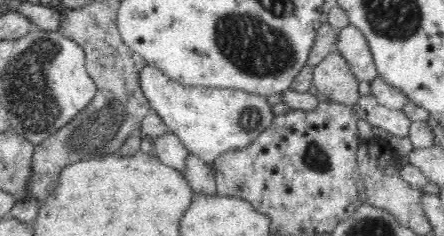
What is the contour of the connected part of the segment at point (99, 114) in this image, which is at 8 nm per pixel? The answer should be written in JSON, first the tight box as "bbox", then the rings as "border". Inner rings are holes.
{"bbox":[26,91,126,201],"border":[[[99,91],[83,113],[80,112],[62,129],[55,130],[49,139],[35,145],[26,196],[43,201],[59,183],[59,176],[65,167],[87,161],[88,158],[103,158],[108,155],[111,150],[107,148],[107,144],[116,137],[126,115],[124,107],[123,113],[119,113],[119,106],[115,105],[115,100],[111,99],[111,95],[107,95],[107,91]]]}

